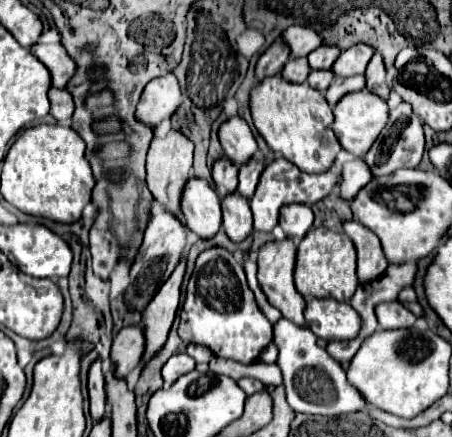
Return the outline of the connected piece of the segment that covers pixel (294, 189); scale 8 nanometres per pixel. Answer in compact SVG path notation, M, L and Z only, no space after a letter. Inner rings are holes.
M285 157L275 159L261 173L261 179L259 179L259 185L255 189L255 195L251 197L253 229L255 231L263 231L263 233L273 231L273 227L277 225L277 219L279 219L279 209L283 205L287 205L287 203L313 205L313 203L321 201L323 197L327 197L331 191L335 191L339 187L339 179L341 179L341 175L335 169L329 169L327 173L303 173L303 171L295 169L295 165L289 163Z

